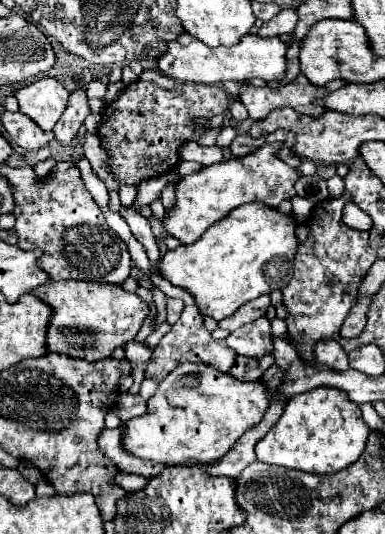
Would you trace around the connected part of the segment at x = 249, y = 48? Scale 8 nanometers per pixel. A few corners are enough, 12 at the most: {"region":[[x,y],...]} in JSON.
{"region":[[183,32],[157,58],[165,76],[197,84],[277,84],[287,46],[247,34],[209,48]]}

